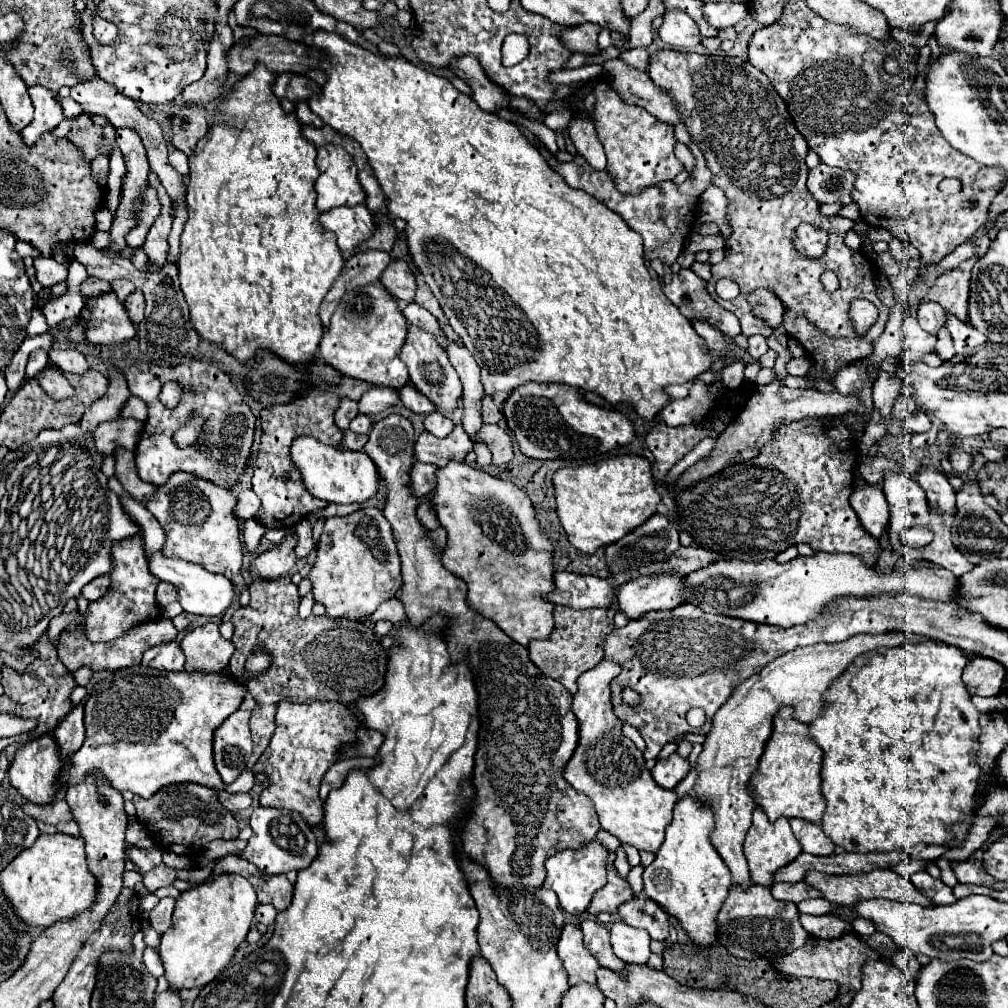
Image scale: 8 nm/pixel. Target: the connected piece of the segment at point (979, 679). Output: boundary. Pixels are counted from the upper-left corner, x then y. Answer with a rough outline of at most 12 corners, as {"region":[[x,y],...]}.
{"region":[[973,659],[963,671],[971,695],[993,697],[1007,669],[995,659]]}

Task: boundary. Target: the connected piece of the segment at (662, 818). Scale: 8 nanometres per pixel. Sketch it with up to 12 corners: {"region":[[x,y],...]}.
{"region":[[601,661],[577,679],[563,769],[605,831],[657,853],[679,797],[621,731]]}

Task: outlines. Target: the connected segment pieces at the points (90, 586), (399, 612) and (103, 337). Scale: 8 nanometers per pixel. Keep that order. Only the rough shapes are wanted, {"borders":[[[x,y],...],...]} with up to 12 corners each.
{"borders":[[[109,575],[95,577],[81,595],[89,601],[99,599],[109,589]],[[397,597],[383,601],[367,621],[387,619],[399,625],[407,619]],[[115,293],[91,297],[93,345],[137,333]]]}

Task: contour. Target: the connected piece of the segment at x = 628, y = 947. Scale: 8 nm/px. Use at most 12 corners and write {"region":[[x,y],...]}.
{"region":[[623,921],[611,925],[611,947],[625,963],[647,963],[651,937]]}

